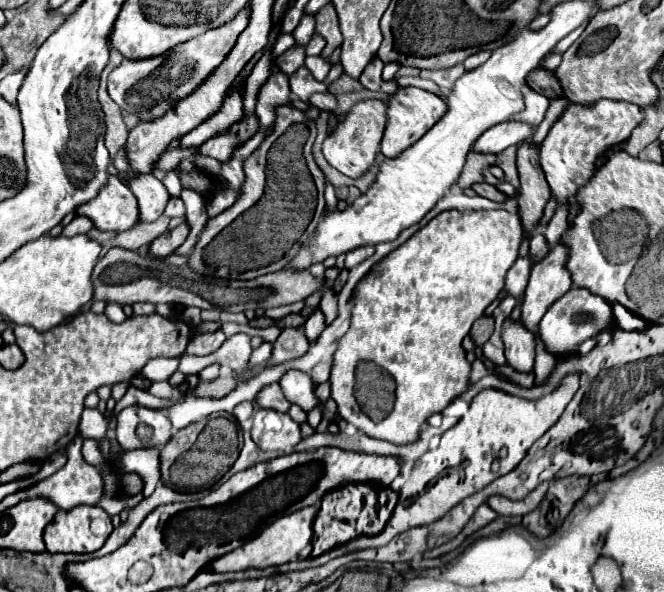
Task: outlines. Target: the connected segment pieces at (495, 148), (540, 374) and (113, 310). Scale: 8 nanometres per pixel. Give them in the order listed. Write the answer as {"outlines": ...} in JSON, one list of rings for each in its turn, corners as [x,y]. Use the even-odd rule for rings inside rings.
{"outlines":[[[[504,121],[490,127],[484,135],[478,137],[472,151],[476,153],[502,153],[512,145],[524,143],[532,133],[532,127],[518,121]]],[[[538,329],[534,331],[534,337],[536,337],[536,363],[534,363],[534,375],[536,375],[536,381],[544,381],[552,367],[556,365],[556,357],[552,353],[548,353],[546,345],[542,343],[540,335],[538,335]]],[[[108,303],[106,309],[104,309],[104,315],[110,319],[110,321],[124,321],[126,315],[122,311],[122,305],[116,305],[116,303]]]]}

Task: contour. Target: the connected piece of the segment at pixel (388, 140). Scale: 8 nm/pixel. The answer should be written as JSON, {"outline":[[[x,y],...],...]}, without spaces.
{"outline":[[[400,87],[394,95],[388,97],[388,121],[382,137],[382,153],[386,157],[398,157],[404,149],[414,145],[426,131],[430,131],[446,113],[448,105],[436,93],[418,89],[418,87]]]}

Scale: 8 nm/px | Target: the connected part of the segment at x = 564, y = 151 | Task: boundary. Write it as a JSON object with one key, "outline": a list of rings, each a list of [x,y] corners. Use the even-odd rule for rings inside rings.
{"outline":[[[600,99],[594,105],[568,105],[560,123],[552,125],[540,147],[540,165],[546,173],[546,181],[552,189],[552,195],[556,197],[556,203],[570,205],[576,199],[576,193],[592,179],[592,173],[596,171],[596,159],[600,157],[600,153],[610,145],[626,141],[632,129],[642,119],[644,109],[624,101],[620,103]],[[616,117],[618,123],[614,123]]]}

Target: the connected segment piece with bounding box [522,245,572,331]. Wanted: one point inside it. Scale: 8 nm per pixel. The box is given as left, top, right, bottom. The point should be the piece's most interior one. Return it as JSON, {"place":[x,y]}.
{"place":[549,280]}

